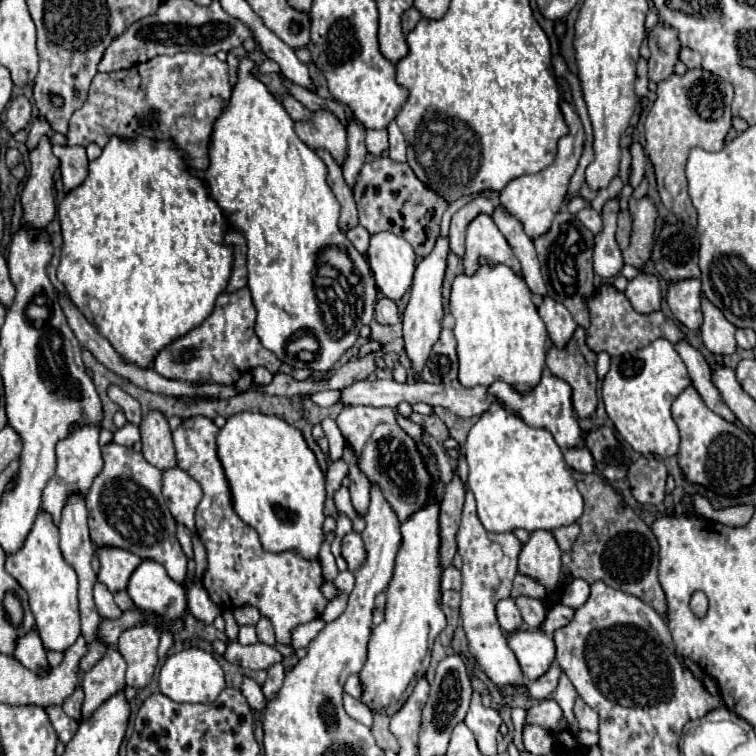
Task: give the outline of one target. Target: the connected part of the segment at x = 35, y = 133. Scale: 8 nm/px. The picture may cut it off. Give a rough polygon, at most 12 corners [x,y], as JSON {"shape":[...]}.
{"shape":[[35,120],[29,130],[27,148],[37,148],[41,136],[51,128],[45,120]]}

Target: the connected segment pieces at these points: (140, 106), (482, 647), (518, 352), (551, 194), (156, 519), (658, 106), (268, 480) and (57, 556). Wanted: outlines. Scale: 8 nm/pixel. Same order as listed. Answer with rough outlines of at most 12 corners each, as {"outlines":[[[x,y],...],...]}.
{"outlines":[[[155,56],[99,72],[67,144],[173,140],[207,170],[227,64]],[[467,490],[457,532],[461,628],[503,688],[527,678],[495,616],[517,574],[517,536],[489,536]],[[507,266],[457,276],[459,382],[529,394],[547,330]],[[577,112],[555,162],[511,180],[499,196],[531,240],[549,232],[583,152]],[[113,442],[85,496],[93,544],[159,562],[187,556],[161,470]],[[707,70],[657,84],[645,152],[689,226],[687,154],[723,148],[733,86]],[[241,412],[217,436],[265,552],[315,562],[325,478],[303,434]],[[39,512],[5,570],[29,596],[45,650],[81,634],[77,574]]]}

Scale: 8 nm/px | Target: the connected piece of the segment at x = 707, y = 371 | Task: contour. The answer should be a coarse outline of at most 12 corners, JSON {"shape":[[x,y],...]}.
{"shape":[[687,340],[675,350],[685,362],[693,386],[713,412],[735,422],[721,400],[707,360]]}

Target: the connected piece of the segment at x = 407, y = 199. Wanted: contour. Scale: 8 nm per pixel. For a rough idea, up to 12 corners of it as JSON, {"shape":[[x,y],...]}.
{"shape":[[387,156],[353,194],[369,234],[433,250],[447,204]]}

